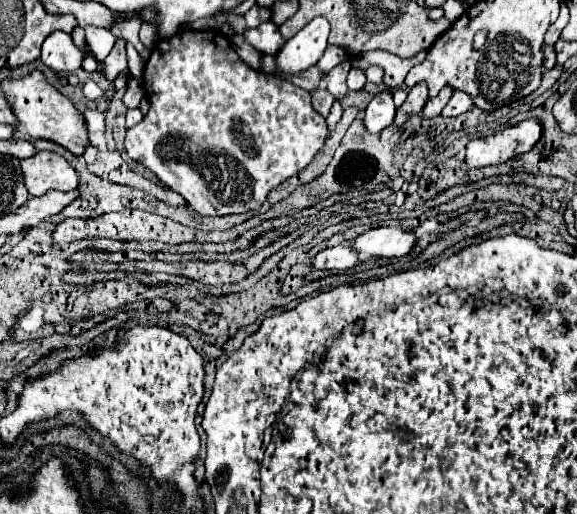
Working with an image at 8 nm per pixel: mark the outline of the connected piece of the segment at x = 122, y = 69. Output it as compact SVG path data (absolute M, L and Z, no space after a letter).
M118 39L116 45L112 47L110 55L104 59L104 65L106 65L104 77L108 81L114 81L120 73L126 73L128 79L132 79L132 75L128 73L128 61L126 61L126 49L124 49L124 45L126 45L126 41Z

